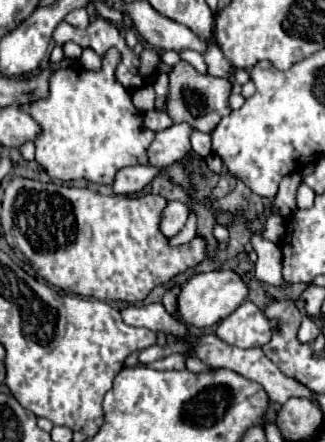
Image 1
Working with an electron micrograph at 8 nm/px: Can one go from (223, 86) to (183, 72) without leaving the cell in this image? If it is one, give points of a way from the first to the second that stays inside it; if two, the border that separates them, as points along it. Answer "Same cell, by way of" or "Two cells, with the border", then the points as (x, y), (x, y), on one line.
Same cell, by way of (211, 91)

